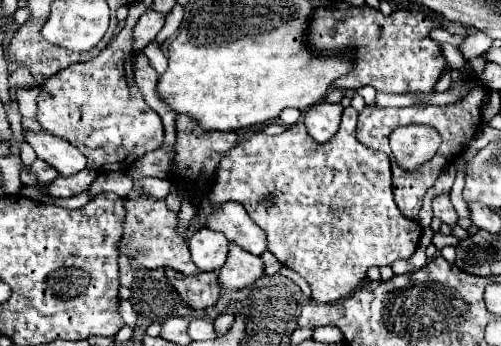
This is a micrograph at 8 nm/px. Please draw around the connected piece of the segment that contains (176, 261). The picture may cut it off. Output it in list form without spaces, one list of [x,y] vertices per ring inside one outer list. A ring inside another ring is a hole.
[[[131,196],[123,200],[125,204],[125,220],[123,220],[123,236],[119,240],[119,252],[133,258],[143,268],[173,268],[187,276],[195,276],[199,268],[189,258],[189,248],[185,244],[185,236],[177,232],[179,218],[177,212],[171,212],[165,206],[165,200],[157,200],[153,196]]]

